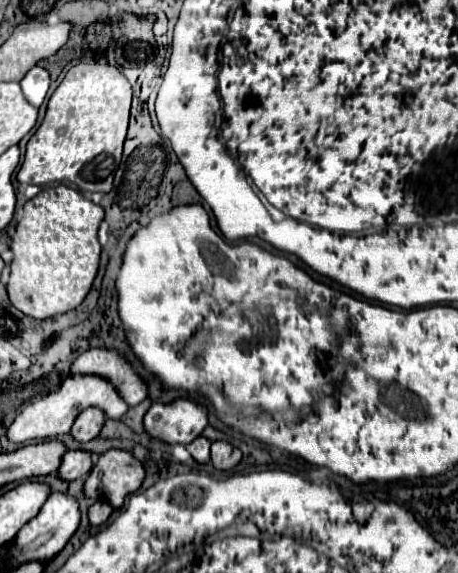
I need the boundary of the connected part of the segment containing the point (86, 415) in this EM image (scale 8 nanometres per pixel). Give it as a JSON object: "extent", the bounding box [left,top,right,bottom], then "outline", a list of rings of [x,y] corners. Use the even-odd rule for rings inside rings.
{"extent":[72,408,106,442],"outline":[[[86,408],[78,414],[74,426],[72,426],[72,436],[78,440],[78,442],[88,442],[92,438],[96,438],[102,430],[106,422],[106,414],[104,410],[100,408]]]}

